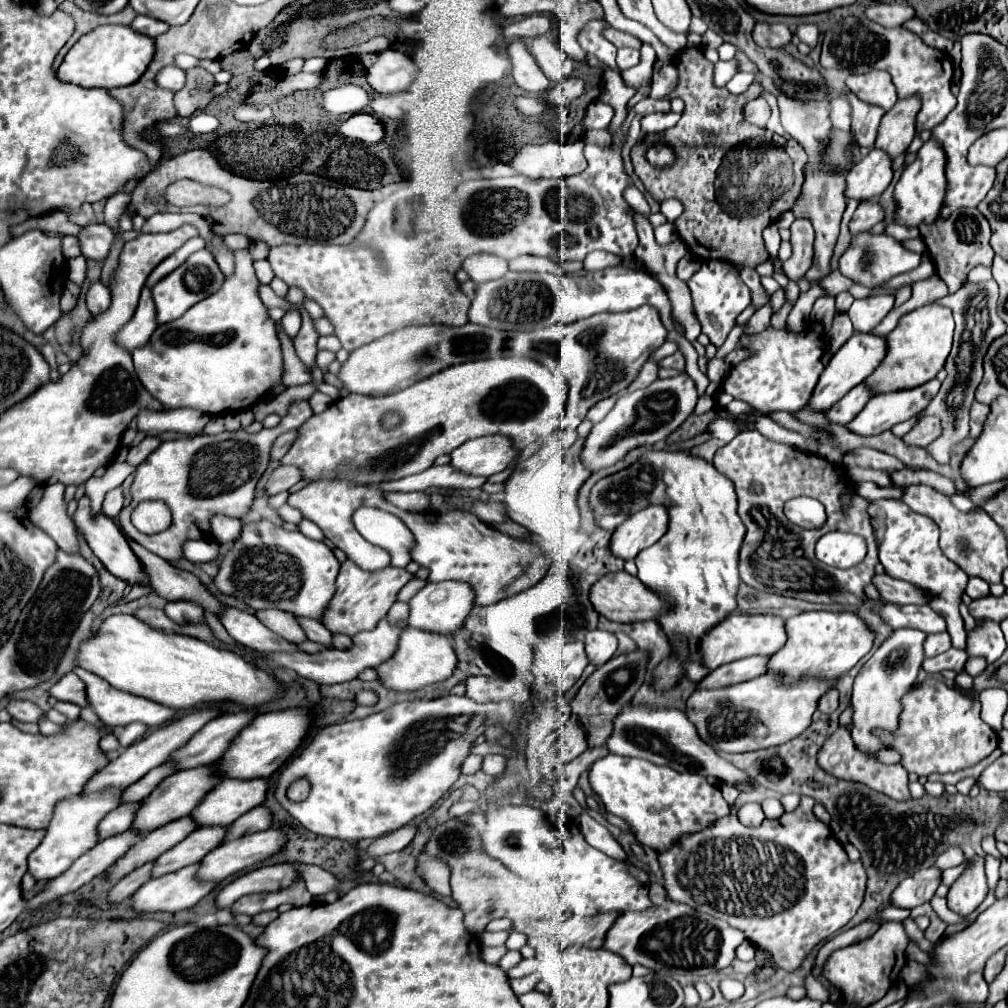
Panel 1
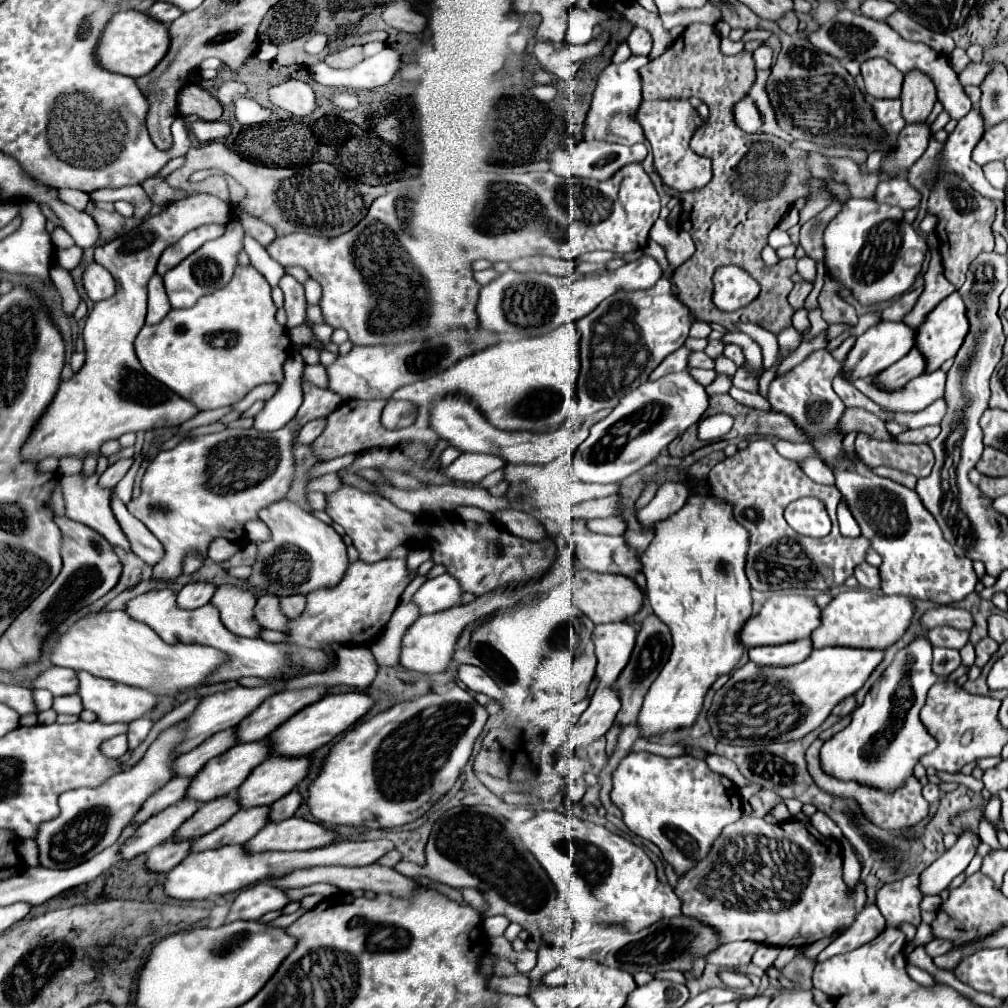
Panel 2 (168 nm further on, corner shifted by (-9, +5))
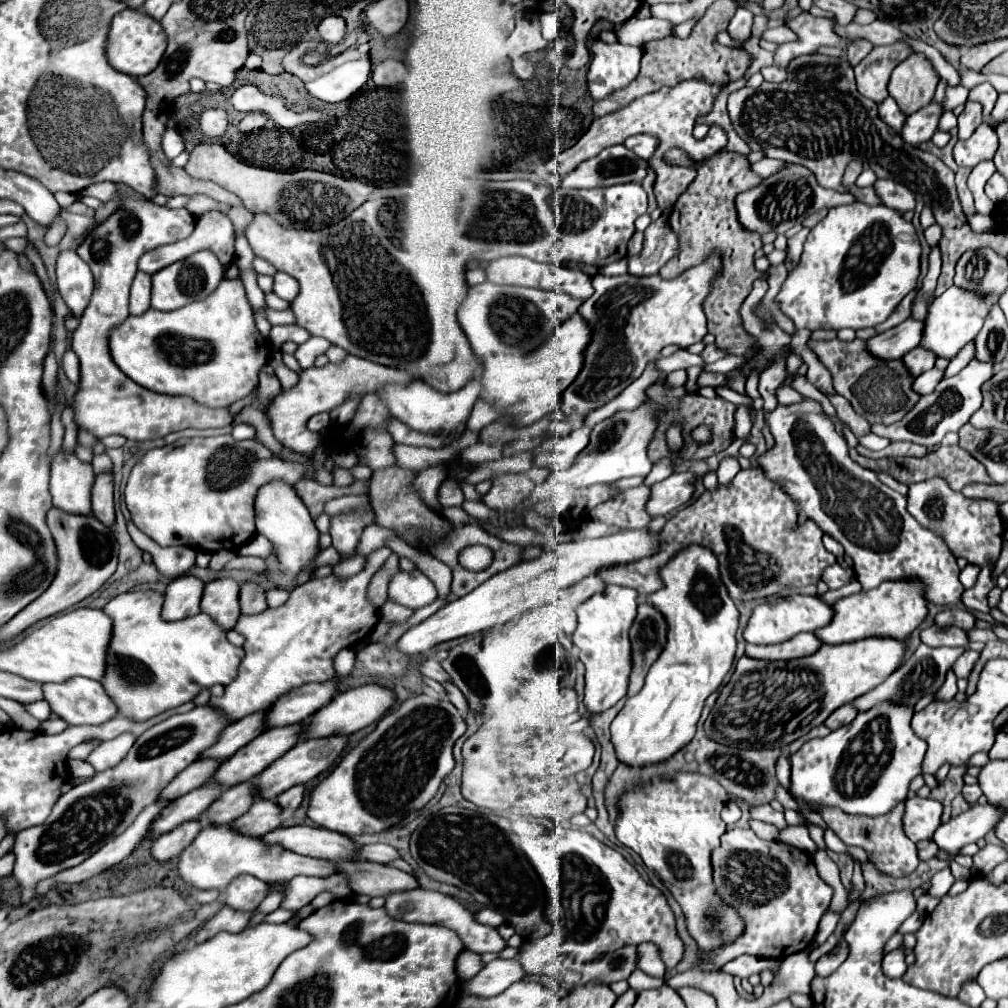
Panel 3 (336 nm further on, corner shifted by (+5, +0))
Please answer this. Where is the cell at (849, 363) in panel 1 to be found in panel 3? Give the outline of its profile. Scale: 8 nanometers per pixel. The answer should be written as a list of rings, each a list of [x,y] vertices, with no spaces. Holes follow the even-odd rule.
[[[906,319],[894,329],[888,329],[884,333],[878,333],[868,339],[868,353],[872,357],[878,357],[882,361],[900,359],[920,343],[922,335],[922,321]]]

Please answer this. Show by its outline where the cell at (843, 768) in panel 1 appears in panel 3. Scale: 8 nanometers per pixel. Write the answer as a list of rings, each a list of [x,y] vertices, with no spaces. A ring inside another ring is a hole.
[[[904,801],[898,803],[890,813],[878,815],[878,817],[862,817],[862,815],[850,815],[844,813],[842,809],[834,809],[834,807],[820,807],[818,813],[822,815],[822,819],[826,821],[828,827],[832,827],[836,831],[836,835],[848,843],[848,845],[858,845],[868,853],[868,859],[886,875],[892,877],[904,877],[908,873],[912,873],[920,859],[918,859],[918,849],[916,843],[910,841],[904,835],[904,827],[902,827],[902,817],[904,817]]]

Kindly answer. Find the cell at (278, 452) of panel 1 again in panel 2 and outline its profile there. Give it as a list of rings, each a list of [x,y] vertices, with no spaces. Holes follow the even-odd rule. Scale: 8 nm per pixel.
[[[326,418],[312,420],[312,422],[308,422],[308,424],[300,430],[296,442],[300,442],[300,444],[312,444],[312,442],[324,432],[324,428],[326,428]]]

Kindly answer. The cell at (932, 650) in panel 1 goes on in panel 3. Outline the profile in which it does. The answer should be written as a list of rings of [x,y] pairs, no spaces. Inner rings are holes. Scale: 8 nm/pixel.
[[[932,625],[920,633],[920,639],[928,647],[966,647],[968,645],[966,631],[962,631],[958,627],[938,629],[936,625]]]

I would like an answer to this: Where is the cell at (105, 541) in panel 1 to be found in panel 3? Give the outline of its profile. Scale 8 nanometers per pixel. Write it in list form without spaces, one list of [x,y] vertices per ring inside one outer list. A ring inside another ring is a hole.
[[[58,453],[52,461],[50,495],[56,509],[74,515],[92,515],[90,491],[94,487],[92,465],[82,463],[76,455]]]

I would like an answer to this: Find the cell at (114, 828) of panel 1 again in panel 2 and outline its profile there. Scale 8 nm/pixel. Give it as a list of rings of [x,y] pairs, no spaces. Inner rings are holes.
[[[176,776],[176,778],[172,778],[164,788],[160,788],[160,792],[152,794],[152,796],[144,802],[144,806],[140,808],[140,812],[138,812],[136,818],[134,818],[134,824],[142,824],[142,822],[146,822],[150,816],[154,816],[154,814],[162,812],[164,808],[168,808],[168,806],[176,804],[178,800],[182,800],[182,798],[186,796],[186,790],[188,790],[190,782],[192,782],[192,778],[186,778],[186,776]]]

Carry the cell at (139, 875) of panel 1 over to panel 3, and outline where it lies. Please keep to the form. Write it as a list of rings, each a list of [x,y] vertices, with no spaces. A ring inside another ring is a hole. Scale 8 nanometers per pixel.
[[[186,821],[178,829],[174,829],[170,833],[164,833],[162,837],[158,837],[154,841],[154,845],[150,849],[152,857],[160,863],[178,857],[194,841],[194,837],[198,835],[200,829],[202,829],[200,821]]]

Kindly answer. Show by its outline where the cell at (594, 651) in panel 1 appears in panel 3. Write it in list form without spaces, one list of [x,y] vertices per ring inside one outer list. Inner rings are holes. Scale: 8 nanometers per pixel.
[[[608,585],[604,593],[594,595],[578,607],[578,629],[572,635],[580,649],[580,661],[586,667],[584,707],[588,713],[604,713],[618,703],[628,689],[630,675],[630,639],[628,629],[637,615],[638,593],[630,587]]]

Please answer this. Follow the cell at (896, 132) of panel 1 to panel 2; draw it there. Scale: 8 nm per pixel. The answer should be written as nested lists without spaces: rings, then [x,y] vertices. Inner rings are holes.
[[[908,72],[902,84],[902,116],[908,124],[924,122],[932,112],[936,98],[936,86],[924,72]]]

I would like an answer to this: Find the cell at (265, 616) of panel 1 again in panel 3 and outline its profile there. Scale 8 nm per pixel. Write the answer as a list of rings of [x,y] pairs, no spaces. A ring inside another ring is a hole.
[[[244,583],[240,589],[240,607],[242,615],[258,615],[268,609],[264,591],[260,591],[258,585],[254,583]]]

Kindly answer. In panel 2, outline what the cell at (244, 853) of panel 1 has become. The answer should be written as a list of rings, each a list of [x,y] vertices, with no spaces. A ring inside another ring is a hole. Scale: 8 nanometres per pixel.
[[[294,816],[282,822],[270,822],[260,830],[260,834],[246,842],[244,848],[248,848],[248,852],[314,850],[332,844],[336,838],[338,836],[334,830],[328,830],[318,822],[308,822]]]

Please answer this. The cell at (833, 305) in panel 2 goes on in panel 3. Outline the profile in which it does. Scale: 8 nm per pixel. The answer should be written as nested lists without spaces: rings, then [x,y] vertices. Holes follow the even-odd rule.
[[[838,337],[830,341],[808,341],[808,347],[818,355],[820,363],[832,373],[834,389],[838,395],[844,395],[856,413],[864,415],[872,425],[874,423],[894,423],[904,417],[912,405],[920,399],[918,393],[910,389],[914,377],[906,371],[904,363],[898,361],[880,361],[866,351],[864,341],[840,341]]]

